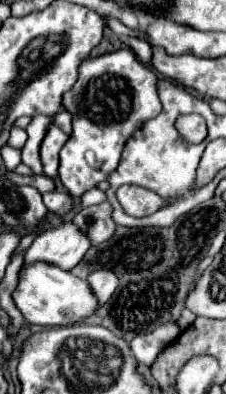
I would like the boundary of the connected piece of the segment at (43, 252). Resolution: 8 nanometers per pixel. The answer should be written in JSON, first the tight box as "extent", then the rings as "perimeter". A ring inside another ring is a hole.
{"extent":[22,223,90,271],"perimeter":[[[60,223],[56,227],[46,229],[34,239],[34,243],[24,255],[22,269],[42,261],[42,263],[56,265],[64,271],[70,271],[82,261],[88,249],[90,249],[88,237],[84,237],[84,233],[76,229],[76,225]]]}

